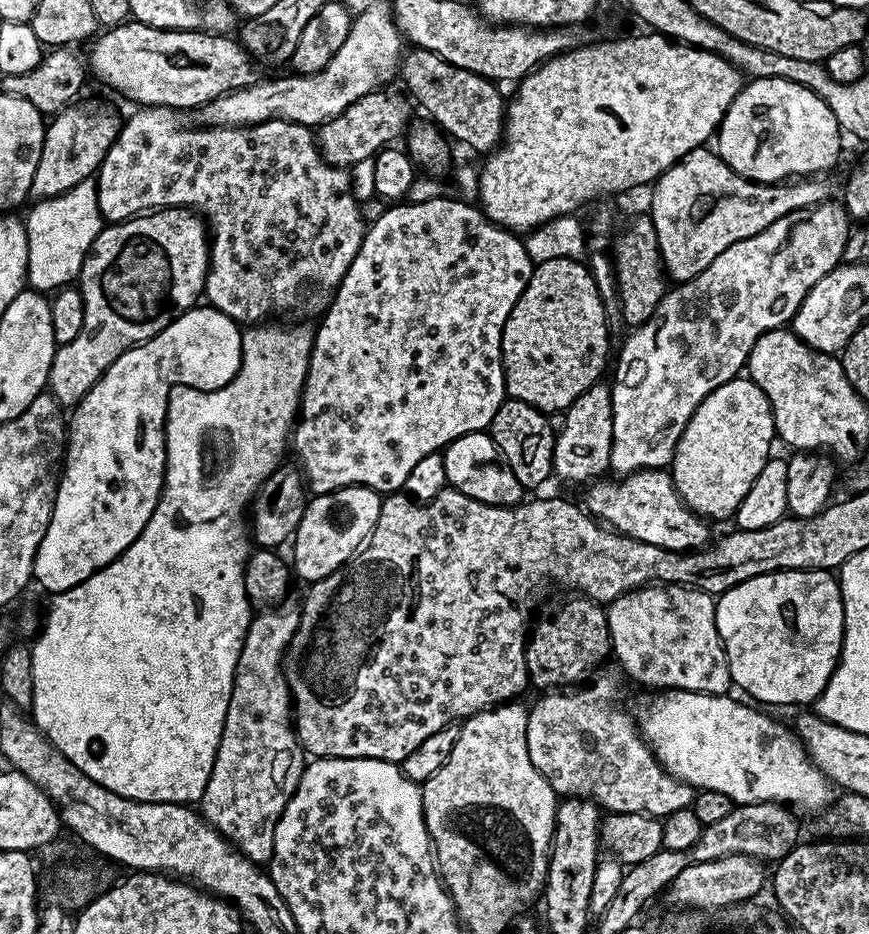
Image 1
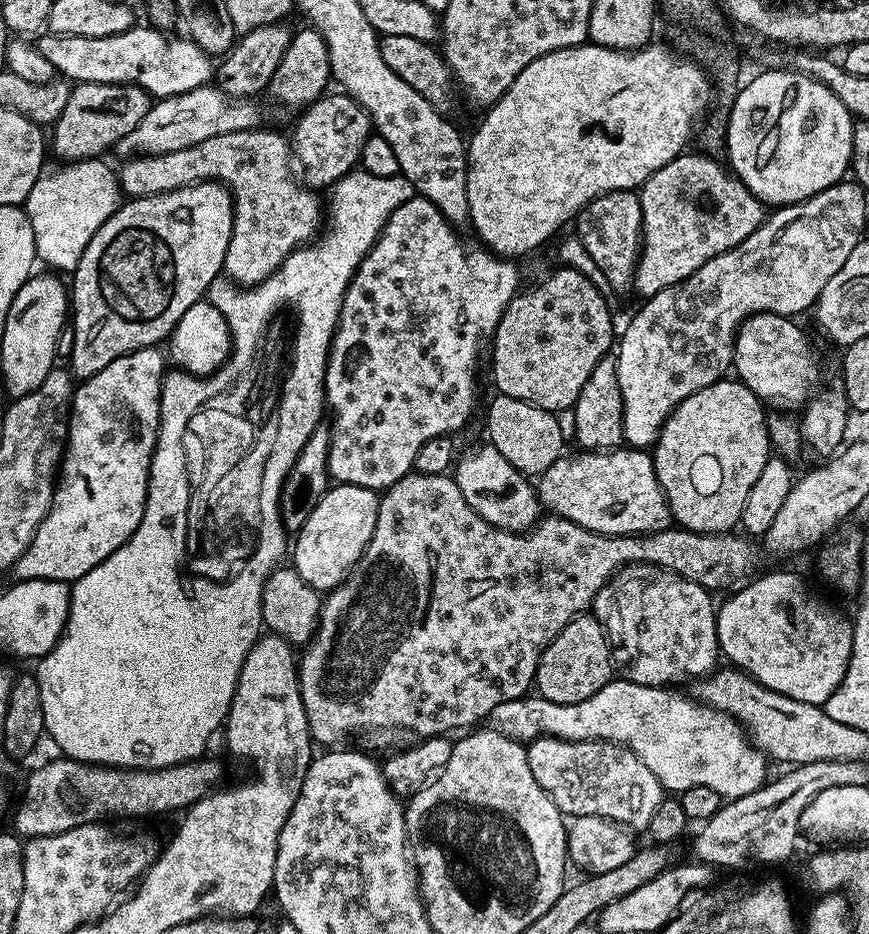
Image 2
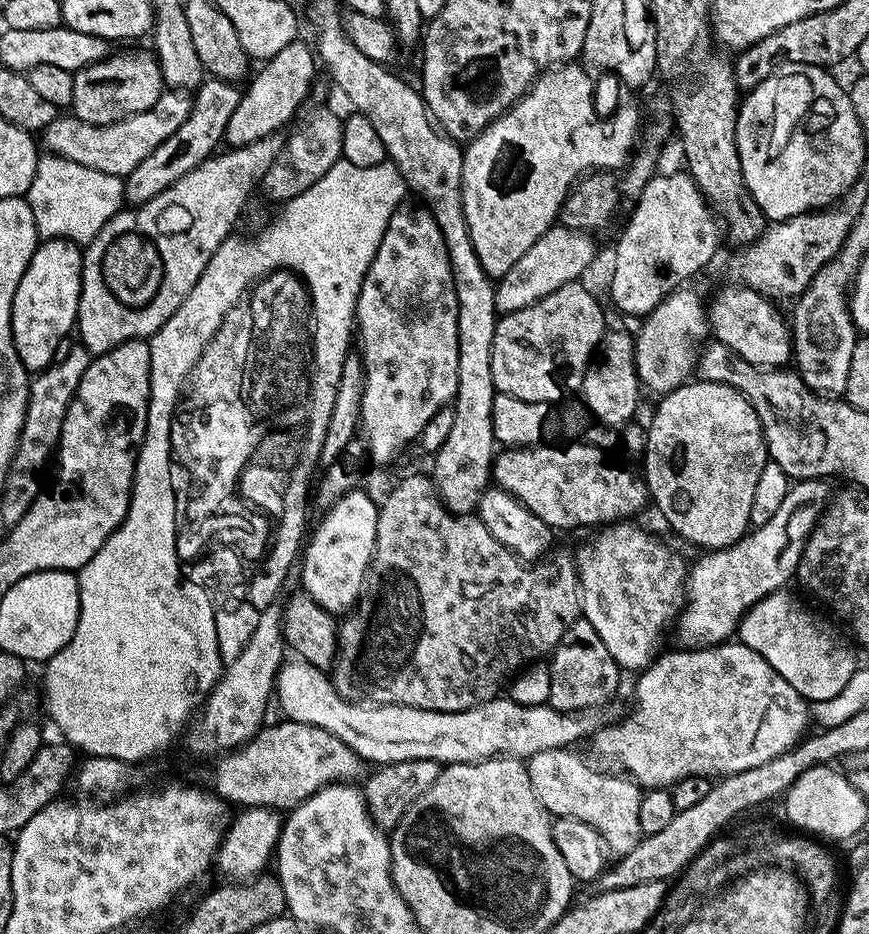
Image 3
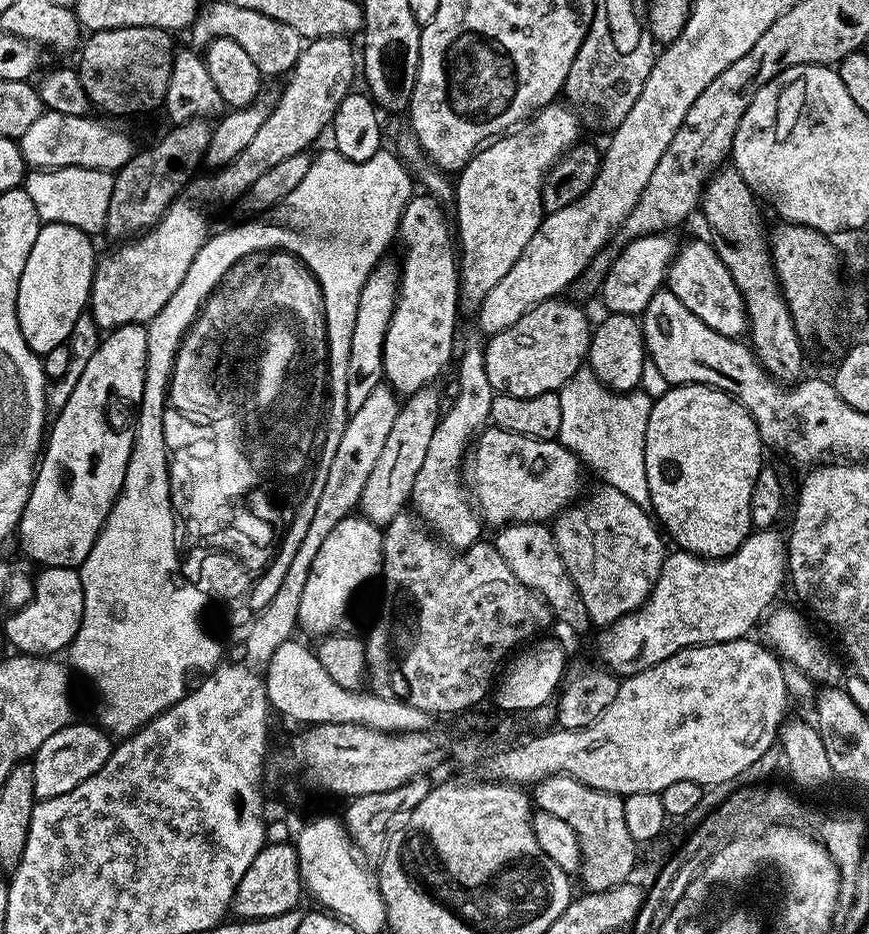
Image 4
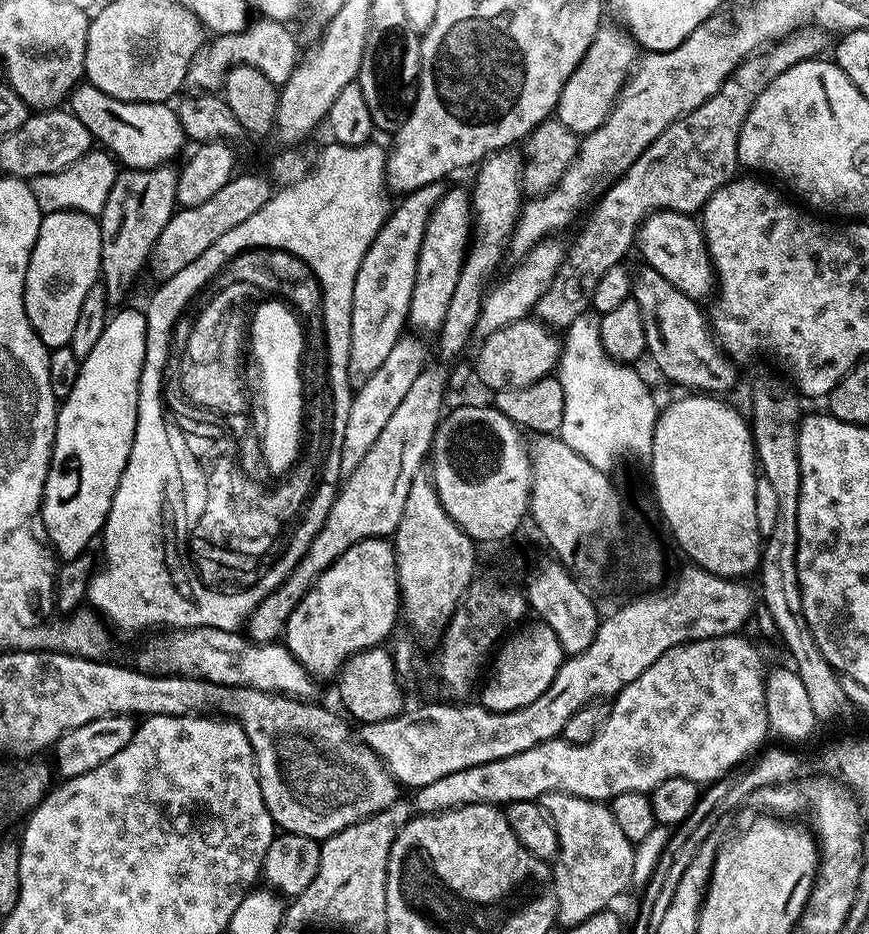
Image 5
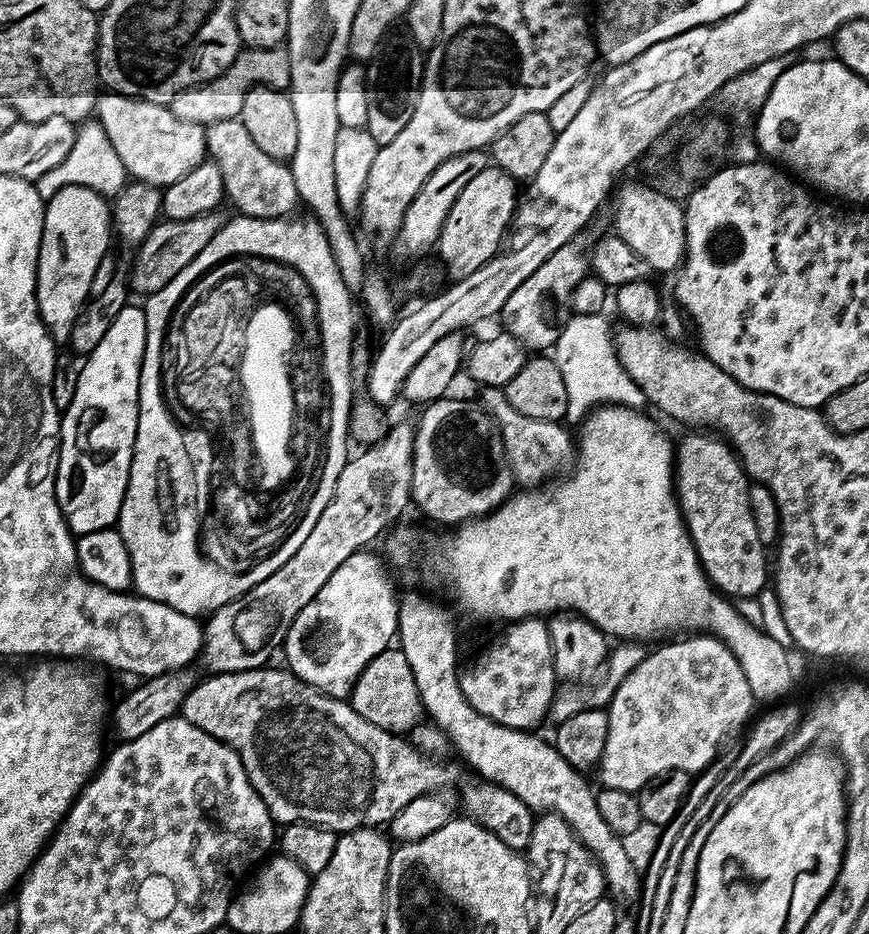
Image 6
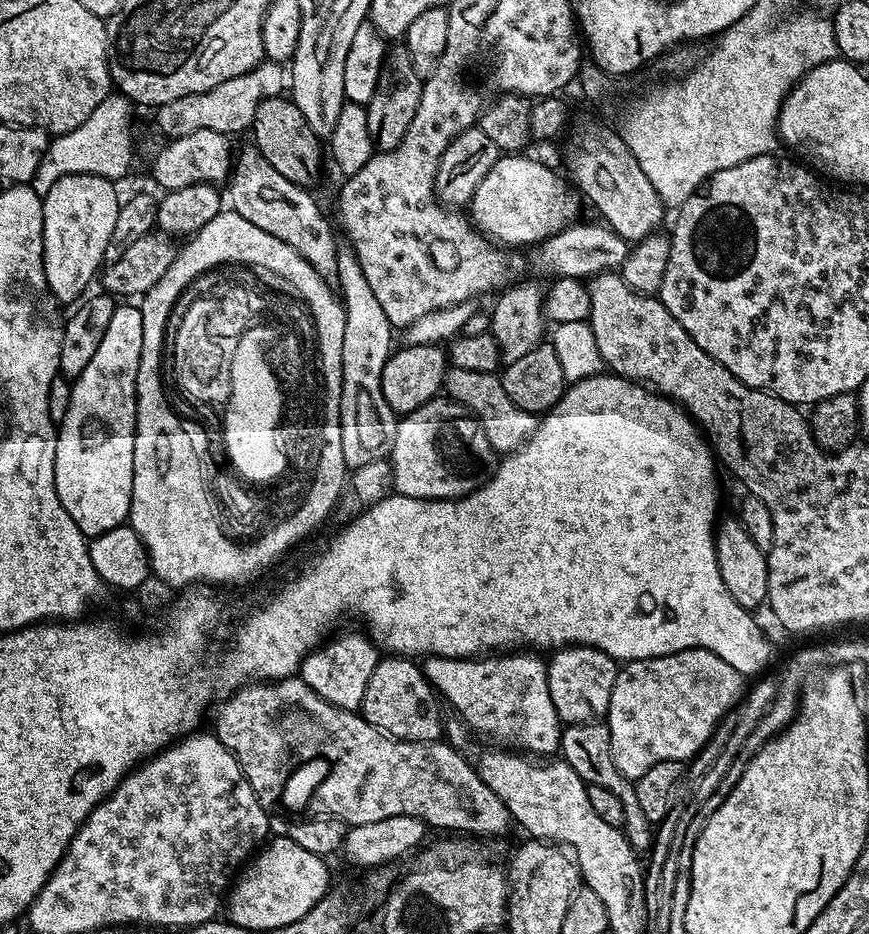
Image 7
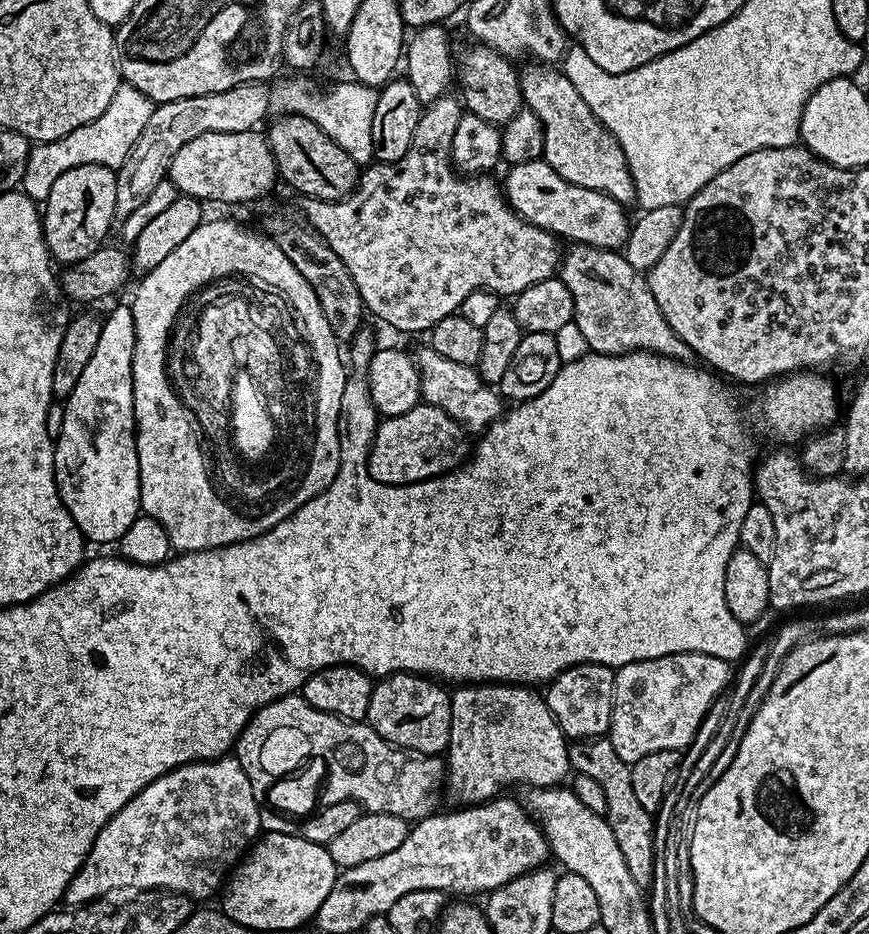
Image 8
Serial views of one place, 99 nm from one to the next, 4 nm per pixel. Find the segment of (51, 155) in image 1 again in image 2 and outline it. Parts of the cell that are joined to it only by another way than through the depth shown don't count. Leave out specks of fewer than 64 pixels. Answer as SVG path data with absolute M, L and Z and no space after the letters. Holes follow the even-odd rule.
M77 83L72 88L66 110L56 119L50 132L50 148L61 156L61 161L90 160L103 157L104 151L115 149L118 141L130 134L154 103L144 89L136 84Z

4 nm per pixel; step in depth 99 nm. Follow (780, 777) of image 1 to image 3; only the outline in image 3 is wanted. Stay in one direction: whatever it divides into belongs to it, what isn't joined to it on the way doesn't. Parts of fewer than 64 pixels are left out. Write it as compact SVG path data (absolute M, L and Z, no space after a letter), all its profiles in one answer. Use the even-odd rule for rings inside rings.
M299 658L289 659L281 664L280 672L276 676L274 696L277 701L280 699L280 708L287 719L325 728L330 734L342 738L342 742L346 742L346 746L350 746L350 750L354 750L360 756L361 761L368 763L369 760L372 766L397 764L411 760L433 760L442 766L474 764L478 760L493 758L515 758L524 762L529 756L542 754L546 750L576 746L583 736L591 737L602 724L599 716L601 713L596 710L559 712L549 708L547 704L522 706L511 698L487 700L470 710L461 712L434 712L401 704L370 704L347 700L339 696L331 679L321 669Z

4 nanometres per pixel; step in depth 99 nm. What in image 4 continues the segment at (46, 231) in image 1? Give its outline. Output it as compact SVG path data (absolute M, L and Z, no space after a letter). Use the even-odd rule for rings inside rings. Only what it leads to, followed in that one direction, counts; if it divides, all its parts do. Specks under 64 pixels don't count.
M86 167L41 169L25 177L24 189L43 223L74 225L89 234L97 234L105 229L113 178L113 173Z

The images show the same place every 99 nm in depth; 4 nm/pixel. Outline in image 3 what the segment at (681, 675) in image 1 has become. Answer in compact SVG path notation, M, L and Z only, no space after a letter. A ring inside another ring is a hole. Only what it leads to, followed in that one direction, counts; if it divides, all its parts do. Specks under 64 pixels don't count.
M613 522L601 527L595 533L596 541L582 545L574 552L574 559L578 573L578 603L583 619L588 620L590 626L594 626L598 638L606 642L606 650L610 650L616 665L622 670L628 671L629 668L632 674L636 674L652 663L664 627L667 624L669 627L675 621L685 603L686 563L650 533L643 532L640 528L631 528L632 526L628 522Z

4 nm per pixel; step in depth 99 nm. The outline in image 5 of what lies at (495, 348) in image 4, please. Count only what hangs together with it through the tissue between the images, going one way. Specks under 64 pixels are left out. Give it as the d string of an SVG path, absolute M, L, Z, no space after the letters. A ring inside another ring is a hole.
M525 318L496 330L481 339L478 346L480 349L476 352L476 360L474 359L475 379L480 379L491 390L499 390L530 386L530 382L538 382L553 375L560 360L562 340L547 324L541 324L535 318Z

